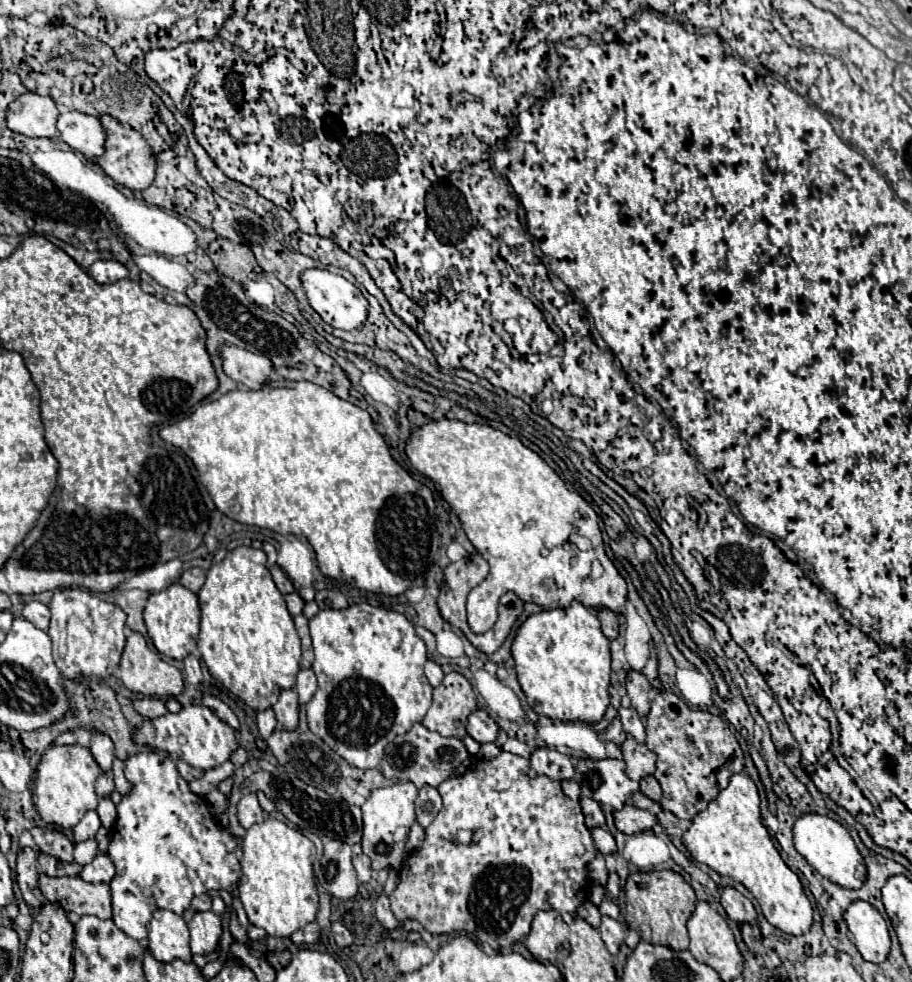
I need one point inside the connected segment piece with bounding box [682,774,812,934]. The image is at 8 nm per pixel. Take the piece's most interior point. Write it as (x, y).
(728, 836)

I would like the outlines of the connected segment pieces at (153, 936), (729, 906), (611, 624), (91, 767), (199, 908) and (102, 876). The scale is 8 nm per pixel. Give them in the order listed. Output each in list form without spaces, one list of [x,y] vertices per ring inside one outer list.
[[[156,910],[150,922],[150,936],[148,936],[148,950],[158,962],[172,962],[172,960],[192,960],[192,952],[188,946],[188,926],[182,916]]]
[[[720,886],[720,904],[728,918],[736,922],[756,922],[756,910],[748,898],[744,898],[732,886]]]
[[[598,608],[598,620],[602,624],[602,632],[606,638],[616,638],[618,636],[618,616],[612,612],[612,610],[606,610],[606,608]]]
[[[52,744],[42,756],[38,764],[38,776],[34,780],[36,810],[40,818],[48,824],[56,824],[58,828],[74,828],[88,810],[96,810],[98,806],[98,794],[94,790],[94,782],[100,772],[102,770],[88,748],[80,744],[74,746]]]
[[[198,894],[198,896],[192,898],[190,908],[192,908],[194,912],[204,912],[204,910],[210,910],[210,904],[212,904],[210,894]]]
[[[98,854],[80,872],[80,878],[84,882],[92,882],[92,884],[98,884],[98,882],[106,882],[108,884],[112,880],[112,876],[114,876],[114,864],[108,858],[108,854]]]

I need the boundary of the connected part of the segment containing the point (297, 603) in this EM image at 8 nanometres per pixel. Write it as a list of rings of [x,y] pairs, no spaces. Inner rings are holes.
[[[292,592],[286,596],[286,604],[288,604],[288,612],[292,616],[298,616],[302,614],[302,608],[304,608],[304,600],[298,596],[298,592]]]

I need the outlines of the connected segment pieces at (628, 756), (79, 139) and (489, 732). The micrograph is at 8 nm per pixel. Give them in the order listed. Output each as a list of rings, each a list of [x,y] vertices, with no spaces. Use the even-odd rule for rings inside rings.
[[[626,738],[626,742],[620,746],[626,762],[626,774],[632,780],[640,780],[648,774],[654,774],[656,770],[656,754],[648,750],[646,744],[634,742],[634,738]]]
[[[66,110],[58,116],[56,128],[60,132],[60,140],[84,154],[88,160],[96,160],[104,152],[106,134],[98,118]]]
[[[482,708],[474,710],[474,714],[470,714],[468,722],[466,722],[466,732],[480,744],[484,742],[494,742],[496,734],[498,734],[498,726],[496,722],[490,718],[490,714]]]

